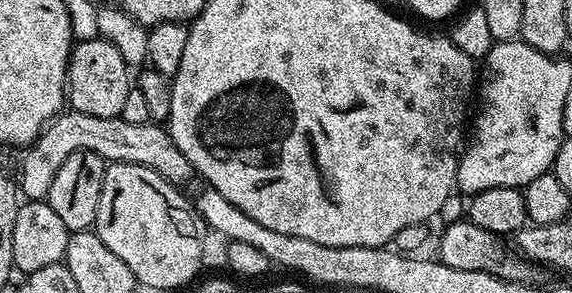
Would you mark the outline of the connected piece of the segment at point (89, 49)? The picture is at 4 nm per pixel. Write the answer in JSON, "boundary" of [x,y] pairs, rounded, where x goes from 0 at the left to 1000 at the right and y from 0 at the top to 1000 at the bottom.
{"boundary":[[[175,123],[133,147],[117,270],[117,348],[126,372],[152,396],[206,399],[227,304],[229,229],[208,191],[201,150]]]}

